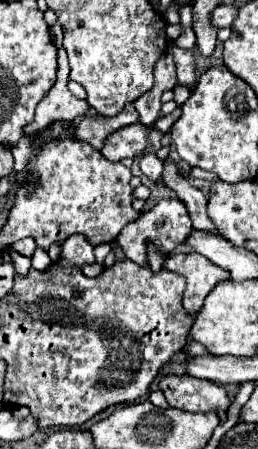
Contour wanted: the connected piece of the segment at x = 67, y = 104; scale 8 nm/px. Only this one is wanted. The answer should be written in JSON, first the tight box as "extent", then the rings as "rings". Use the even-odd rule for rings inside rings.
{"extent":[26,48,90,134],"rings":[[[58,48],[58,80],[54,88],[48,92],[48,96],[38,104],[36,118],[30,128],[26,128],[26,134],[32,134],[44,126],[48,126],[54,120],[74,120],[76,116],[85,115],[90,106],[86,100],[78,100],[66,86],[68,82],[68,58],[66,50]]]}

